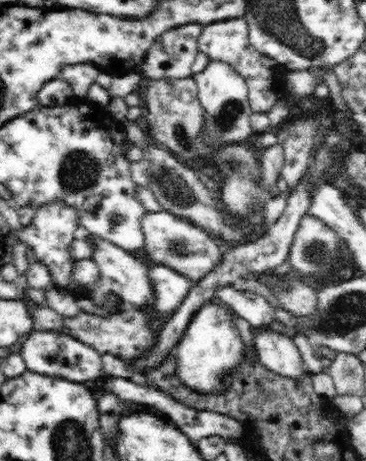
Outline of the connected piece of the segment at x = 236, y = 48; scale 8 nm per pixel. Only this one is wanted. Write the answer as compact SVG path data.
M245 17L216 21L204 26L198 38L198 47L209 59L219 59L229 63L246 80L248 100L255 113L268 112L279 100L285 100L288 69L274 59L262 55L249 42L249 32Z

